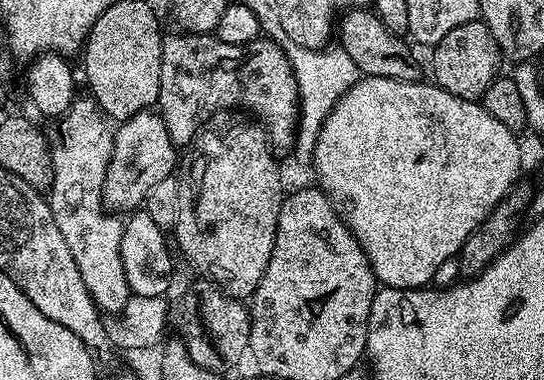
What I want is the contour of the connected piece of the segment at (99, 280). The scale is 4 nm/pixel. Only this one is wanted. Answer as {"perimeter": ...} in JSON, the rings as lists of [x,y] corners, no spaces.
{"perimeter":[[[75,98],[66,114],[57,121],[58,141],[55,139],[50,149],[54,159],[54,177],[48,189],[48,199],[52,218],[56,218],[56,226],[60,226],[60,234],[64,234],[64,242],[68,242],[68,250],[72,250],[72,258],[76,258],[80,278],[84,278],[84,286],[89,290],[90,297],[103,313],[121,313],[132,295],[128,278],[124,274],[124,262],[120,252],[124,224],[102,202],[108,162],[114,153],[114,128],[102,109],[98,107],[98,103],[92,98],[85,99]]]}

